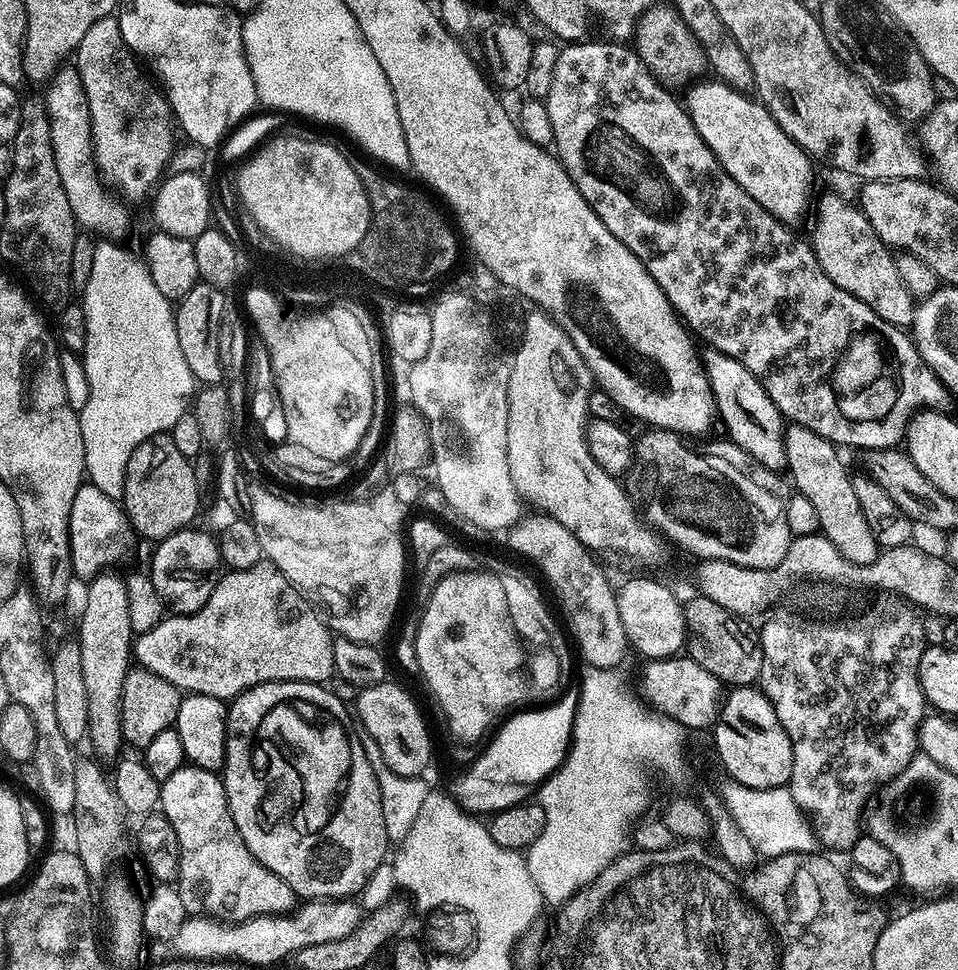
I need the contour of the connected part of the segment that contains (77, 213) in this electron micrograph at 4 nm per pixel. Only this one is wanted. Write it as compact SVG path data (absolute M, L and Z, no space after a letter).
M65 67L51 77L48 86L42 112L47 116L50 126L58 178L62 178L62 190L66 190L66 198L70 198L70 210L77 225L85 233L95 234L97 237L100 235L105 241L123 241L123 236L128 232L128 208L112 197L111 190L104 185L104 180L100 177L101 169L97 165L96 154L92 151L92 123L88 99L80 75L76 73L75 67Z

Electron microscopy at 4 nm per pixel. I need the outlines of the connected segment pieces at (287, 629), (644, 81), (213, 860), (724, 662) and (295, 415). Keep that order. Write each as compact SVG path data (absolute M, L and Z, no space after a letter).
M265 558L246 570L225 571L197 612L165 615L154 630L139 633L134 640L134 660L139 667L166 678L181 693L213 696L225 702L270 681L324 684L335 675L334 636L319 614L315 605Z
M590 41L572 42L559 49L552 71L550 90L543 103L549 112L553 127L552 143L555 155L570 174L574 186L578 186L582 198L586 198L586 202L596 211L606 230L610 230L610 234L616 232L616 216L612 216L612 200L620 200L620 208L628 208L628 212L620 212L620 240L642 262L642 266L646 266L649 274L660 276L658 286L668 295L668 301L682 317L685 325L701 341L708 340L704 342L718 349L724 356L742 362L742 366L746 366L746 370L750 370L750 374L754 374L754 378L762 382L766 394L770 394L774 406L778 406L785 421L806 426L837 446L849 444L852 448L860 448L859 450L897 447L905 439L908 423L912 421L913 416L894 418L894 422L886 420L890 416L890 410L904 406L898 404L902 394L902 380L894 370L894 366L900 364L898 360L900 356L888 338L878 346L878 334L874 334L874 328L870 328L866 320L866 318L874 318L874 310L870 310L866 302L858 302L854 294L846 294L842 286L834 286L834 282L826 278L822 266L818 266L818 258L811 243L807 239L799 240L792 233L793 229L789 225L774 218L774 214L770 214L762 206L758 206L758 202L754 202L754 198L750 198L750 194L746 194L746 190L742 190L742 186L738 186L738 182L734 182L734 178L726 174L726 170L718 162L710 146L706 146L706 142L698 134L685 105L681 101L679 104L672 97L673 93L657 81L631 47L620 42Z
M185 766L160 785L160 807L174 826L178 834L180 847L180 875L178 889L187 915L206 916L221 922L239 922L251 920L253 916L282 916L291 913L297 907L298 897L278 874L266 870L254 854L242 842L242 834L238 834L238 826L234 826L234 818L228 809L228 799L223 779L215 772L207 772L204 768Z
M696 594L693 600L685 599L684 630L686 652L698 666L710 670L724 686L752 686L760 679L762 646L757 629L751 628L747 619L727 612L722 606L704 595Z
M261 286L252 288L244 296L244 308L252 319L255 335L266 344L272 356L272 378L278 403L285 410L289 427L288 440L305 448L322 462L344 462L347 456L355 457L374 410L374 386L370 382L369 365L352 353L352 348L344 344L336 324L320 310L290 310L289 305L272 288Z

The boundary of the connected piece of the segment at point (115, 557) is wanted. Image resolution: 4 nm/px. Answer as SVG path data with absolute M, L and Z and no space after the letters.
M91 482L81 484L74 494L74 506L70 508L70 552L72 570L84 582L90 582L105 570L112 570L115 564L128 560L136 548L138 537L132 530L132 523L125 514L121 501L110 498Z

